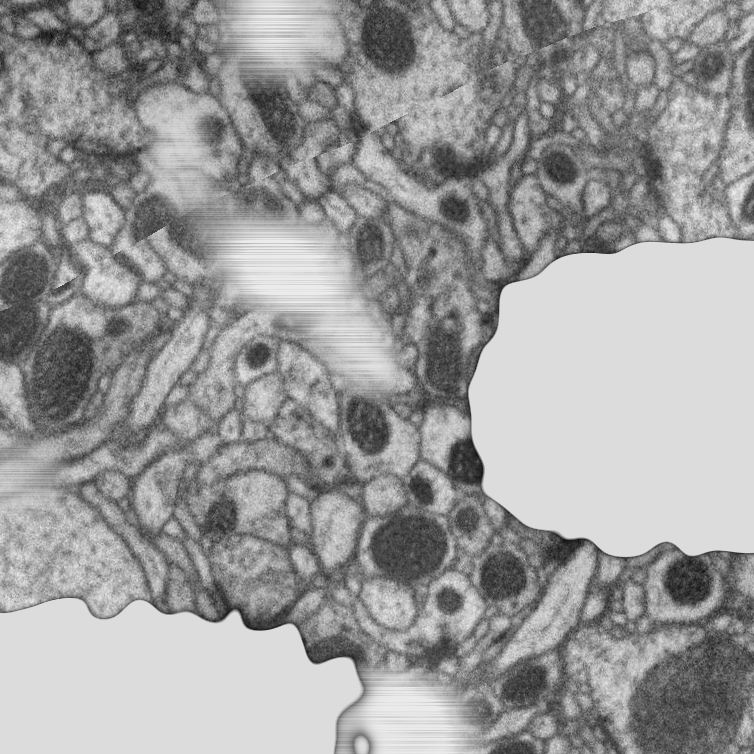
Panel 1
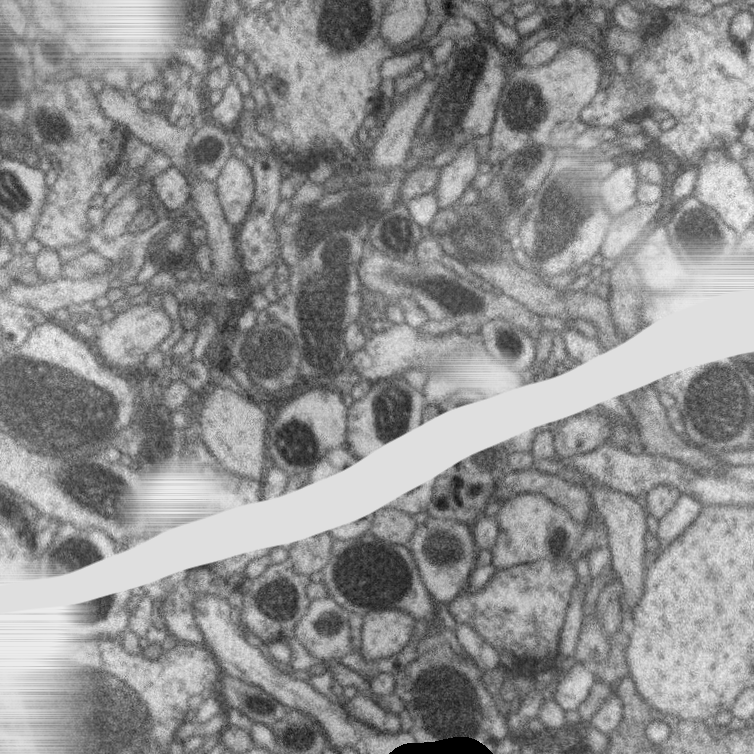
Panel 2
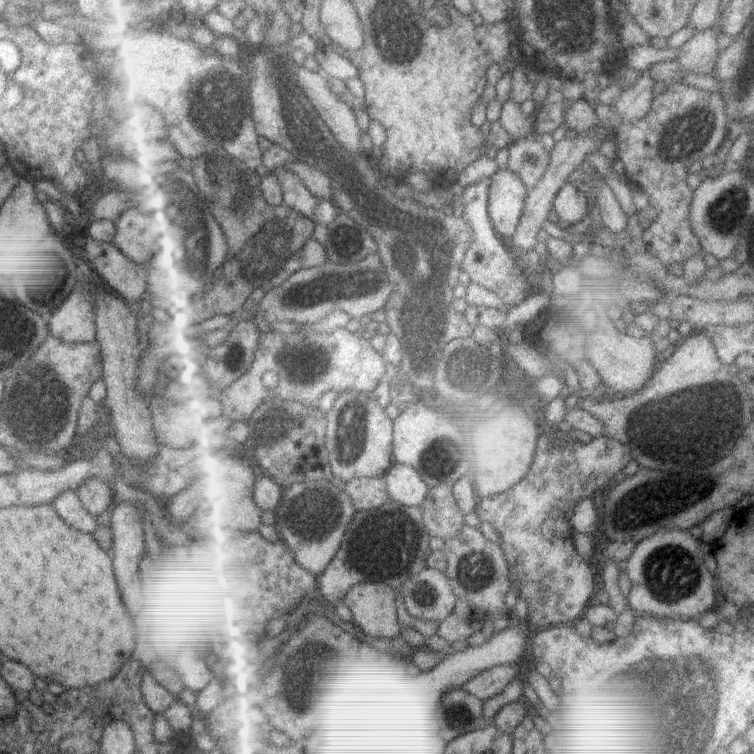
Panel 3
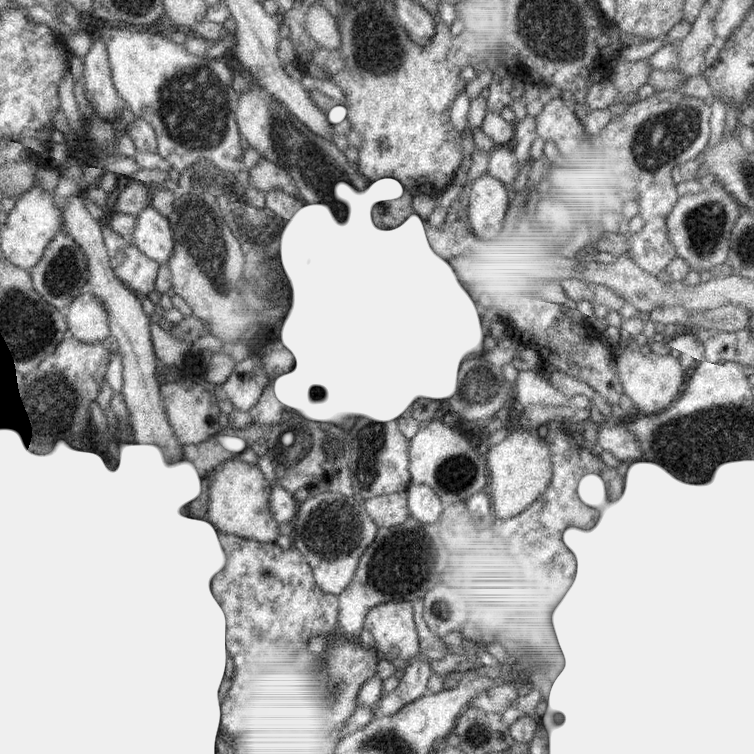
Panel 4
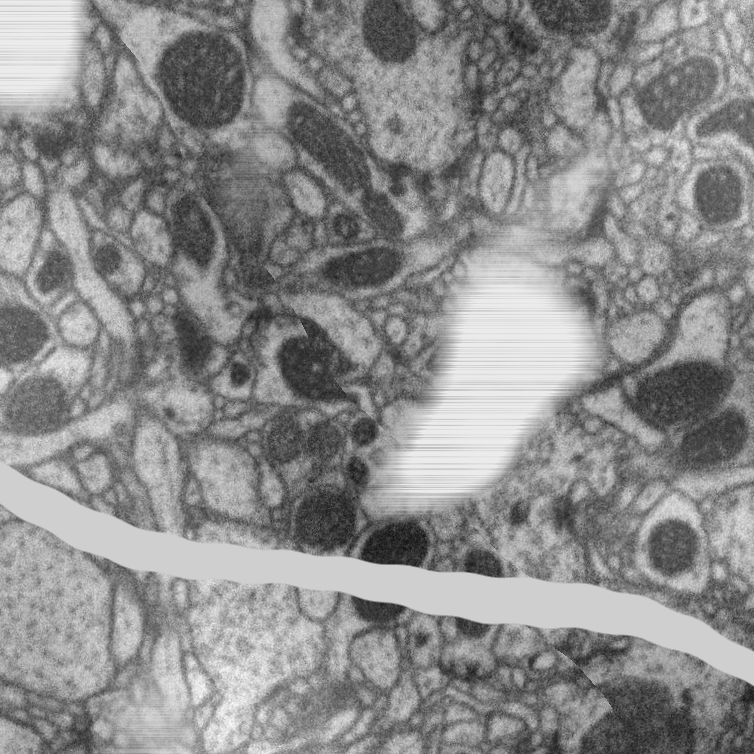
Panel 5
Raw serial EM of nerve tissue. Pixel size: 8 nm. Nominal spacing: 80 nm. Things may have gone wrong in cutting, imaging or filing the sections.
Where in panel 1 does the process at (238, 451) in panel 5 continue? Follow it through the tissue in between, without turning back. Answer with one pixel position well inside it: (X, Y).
(252, 502)

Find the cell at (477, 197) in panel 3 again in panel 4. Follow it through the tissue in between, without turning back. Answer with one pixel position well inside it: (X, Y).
(555, 330)

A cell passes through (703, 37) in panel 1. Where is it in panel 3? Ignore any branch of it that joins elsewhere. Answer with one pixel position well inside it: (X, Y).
(705, 13)

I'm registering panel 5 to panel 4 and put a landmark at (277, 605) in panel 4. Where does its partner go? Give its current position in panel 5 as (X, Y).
(264, 626)

